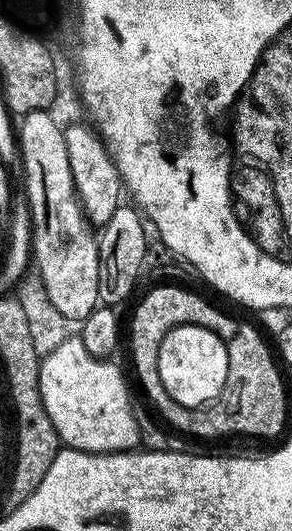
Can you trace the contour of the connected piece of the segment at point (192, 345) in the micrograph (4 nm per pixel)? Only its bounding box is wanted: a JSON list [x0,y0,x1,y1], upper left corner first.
[157,325,227,408]

